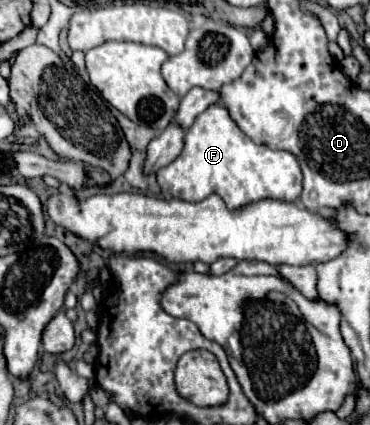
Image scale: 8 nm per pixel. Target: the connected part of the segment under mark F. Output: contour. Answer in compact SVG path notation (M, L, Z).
M210 105L202 115L196 117L192 127L184 135L184 149L182 153L164 169L156 173L156 181L162 189L162 193L168 193L182 201L202 201L210 193L218 193L232 209L238 209L240 205L248 205L248 201L260 201L260 197L280 197L280 201L296 201L300 197L302 189L302 177L300 177L300 165L296 157L288 151L274 151L266 145L252 143L238 125L230 119L228 111L222 105Z

